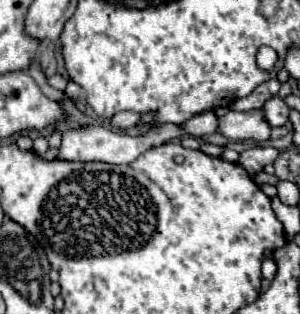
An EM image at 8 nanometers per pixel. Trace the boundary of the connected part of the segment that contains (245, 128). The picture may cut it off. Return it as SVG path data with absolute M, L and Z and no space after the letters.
M252 109L244 113L228 111L226 115L218 117L218 133L234 141L242 141L242 139L268 141L270 139L270 127L264 121L260 109Z

